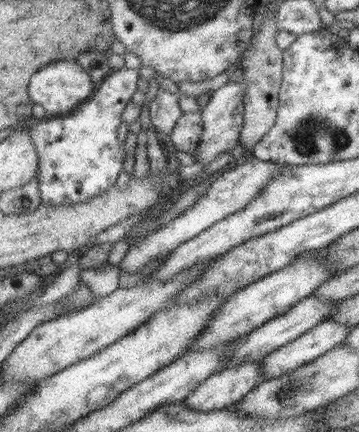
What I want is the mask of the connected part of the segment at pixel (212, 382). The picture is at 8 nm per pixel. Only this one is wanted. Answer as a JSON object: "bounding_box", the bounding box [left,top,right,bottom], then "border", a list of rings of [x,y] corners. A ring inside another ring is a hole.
{"bounding_box":[183,362,260,411],"border":[[[244,362],[210,374],[183,400],[190,410],[210,411],[228,408],[248,395],[259,381],[260,363]]]}

